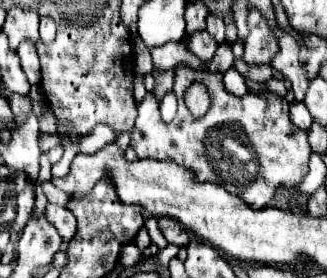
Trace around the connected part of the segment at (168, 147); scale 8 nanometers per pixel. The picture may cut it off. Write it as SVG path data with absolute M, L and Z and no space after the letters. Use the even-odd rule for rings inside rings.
M175 67L175 83L173 93L177 95L177 117L169 123L159 117L159 101L153 93L147 93L141 103L137 103L137 121L131 133L131 145L137 151L139 159L173 159L179 165L191 169L197 181L209 181L225 187L229 193L243 197L253 207L265 207L279 187L289 189L291 193L299 193L297 187L301 179L307 175L311 147L307 141L307 131L299 129L289 119L289 103L271 92L267 92L266 115L265 99L257 99L255 95L235 97L225 91L221 73L197 73L197 81L203 81L209 87L213 97L213 105L205 117L191 121L191 111L187 109L183 95L189 81L189 71L181 71ZM211 125L213 125L213 145L211 145Z

